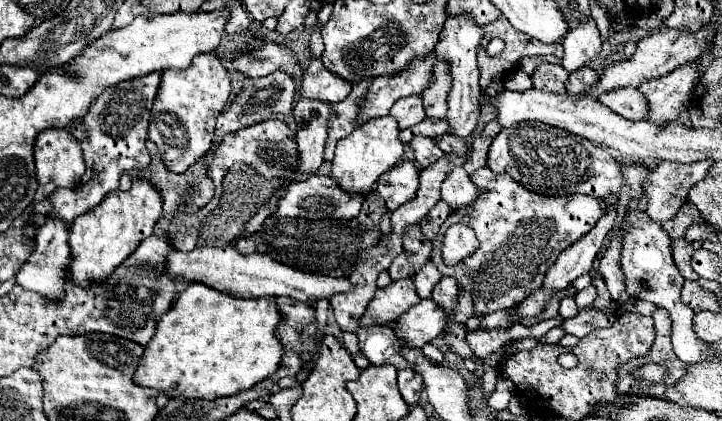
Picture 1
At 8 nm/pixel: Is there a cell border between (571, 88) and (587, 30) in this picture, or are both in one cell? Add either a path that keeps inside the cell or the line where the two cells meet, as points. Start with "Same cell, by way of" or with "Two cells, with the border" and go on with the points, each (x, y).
Two cells, with the border (570, 73), (575, 72), (575, 70), (579, 70), (579, 68), (582, 68), (583, 66), (587, 65)

